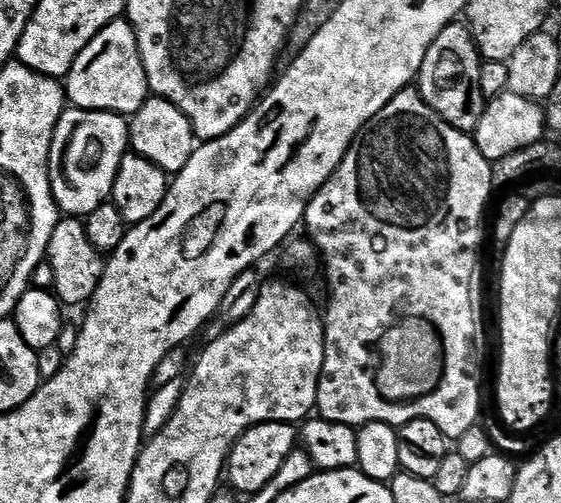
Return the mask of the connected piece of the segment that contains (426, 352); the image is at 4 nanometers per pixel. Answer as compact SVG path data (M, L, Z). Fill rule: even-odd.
M405 318L394 324L380 340L378 353L386 353L388 361L392 357L392 365L394 365L392 369L400 371L400 373L374 375L380 389L384 391L384 395L386 395L388 401L392 403L405 404L421 400L443 382L445 371L441 365L442 359L445 359L446 355L436 329L427 321L427 318ZM406 367L412 367L412 371L414 369L422 369L422 371L412 373Z

